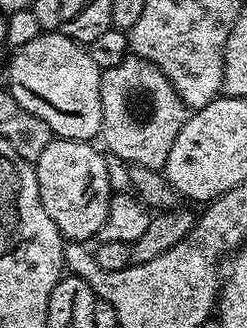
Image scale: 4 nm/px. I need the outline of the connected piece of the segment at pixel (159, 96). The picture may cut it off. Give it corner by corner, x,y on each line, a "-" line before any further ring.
127,56
116,68
108,68
102,71
102,83
100,84
100,96
102,97
102,132
101,141
106,141
105,149
115,154
122,164
131,166
143,166
153,170
162,170
168,160
168,152
172,148
172,140
180,136
180,128
188,117
188,108
180,100
176,88
152,64
143,58

